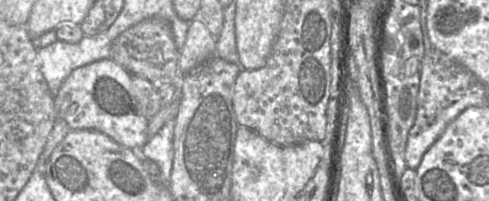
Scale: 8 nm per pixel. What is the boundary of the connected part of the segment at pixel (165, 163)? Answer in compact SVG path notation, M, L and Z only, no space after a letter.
M175 119L166 124L142 147L143 154L160 168L160 183L168 184L174 157L173 136Z

